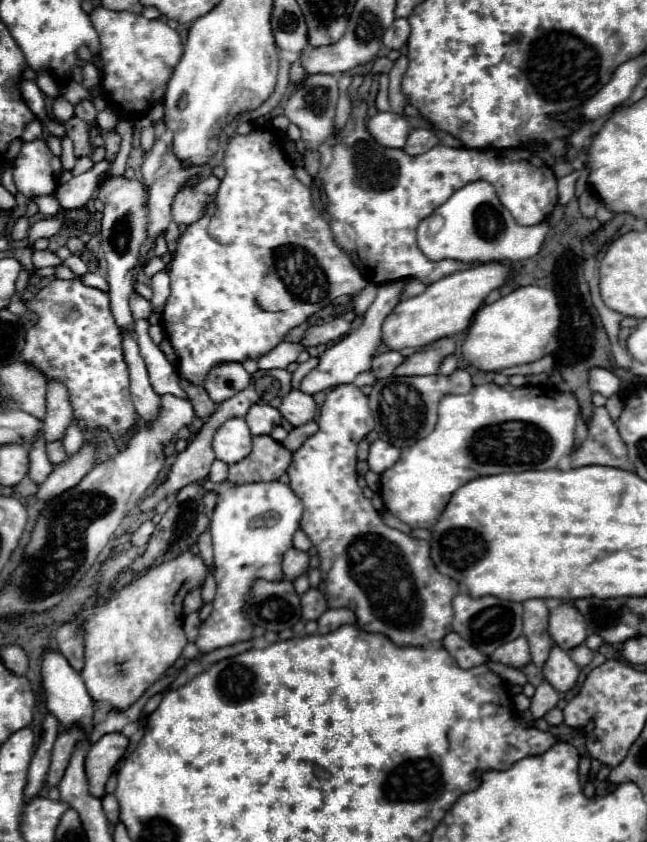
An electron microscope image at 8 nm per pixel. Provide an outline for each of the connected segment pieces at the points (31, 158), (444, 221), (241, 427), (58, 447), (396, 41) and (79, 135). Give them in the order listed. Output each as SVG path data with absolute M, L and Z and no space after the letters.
M37 138L23 142L19 156L13 160L13 180L25 196L53 194L59 182L61 160L47 148L45 140Z
M477 180L453 192L453 196L431 216L425 218L417 228L419 250L429 260L461 260L461 262L523 262L533 258L549 230L547 222L535 226L519 226L511 212L499 202L489 182Z
M229 418L213 434L213 452L217 460L235 464L251 452L251 432L243 418Z
M57 440L57 442L49 442L47 444L47 454L49 454L49 460L53 464L61 464L63 460L67 460L65 452L63 452L63 444Z
M397 18L397 20L385 30L385 34L383 34L383 44L385 44L387 48L399 50L399 48L407 42L407 38L409 38L409 22L407 22L407 18Z
M73 118L69 122L65 122L65 128L67 128L67 136L73 140L73 146L75 146L75 156L89 156L91 150L89 150L89 130L91 128L97 128L97 120L93 122L85 122L81 118Z

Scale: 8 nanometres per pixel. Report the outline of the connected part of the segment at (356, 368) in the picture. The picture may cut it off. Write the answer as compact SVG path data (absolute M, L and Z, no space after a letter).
M397 280L397 282L391 282L391 284L381 284L377 288L377 298L375 302L369 306L369 310L365 312L365 320L361 324L361 328L349 332L345 338L341 338L339 342L335 342L323 356L321 356L321 362L317 368L313 368L301 382L301 388L303 392L307 394L315 394L319 390L327 390L327 388L333 388L337 384L349 384L355 380L357 374L369 370L371 366L371 360L373 360L373 354L377 350L377 346L381 344L381 324L385 320L385 316L399 304L401 300L401 288L403 288L405 280Z

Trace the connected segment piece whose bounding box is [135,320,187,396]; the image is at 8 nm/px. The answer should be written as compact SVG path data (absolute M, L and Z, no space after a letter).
M137 320L135 322L135 340L141 348L141 356L147 364L149 380L159 396L163 394L175 394L175 396L187 396L177 382L177 370L175 366L165 358L165 354L159 350L157 344L147 334L149 322L147 320Z

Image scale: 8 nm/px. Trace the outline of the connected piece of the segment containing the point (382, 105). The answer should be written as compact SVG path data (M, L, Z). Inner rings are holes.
M383 76L381 80L379 80L379 94L377 94L377 100L375 100L375 106L377 106L377 110L381 110L381 112L387 112L389 110L389 100L387 100L387 76Z

